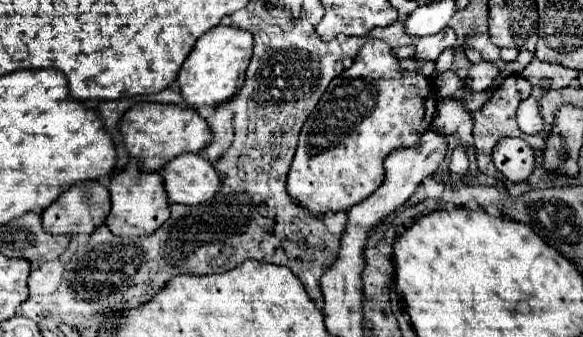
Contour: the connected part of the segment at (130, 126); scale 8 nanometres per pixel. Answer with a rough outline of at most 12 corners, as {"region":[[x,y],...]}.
{"region":[[137,102],[119,132],[141,170],[211,138],[193,108]]}

